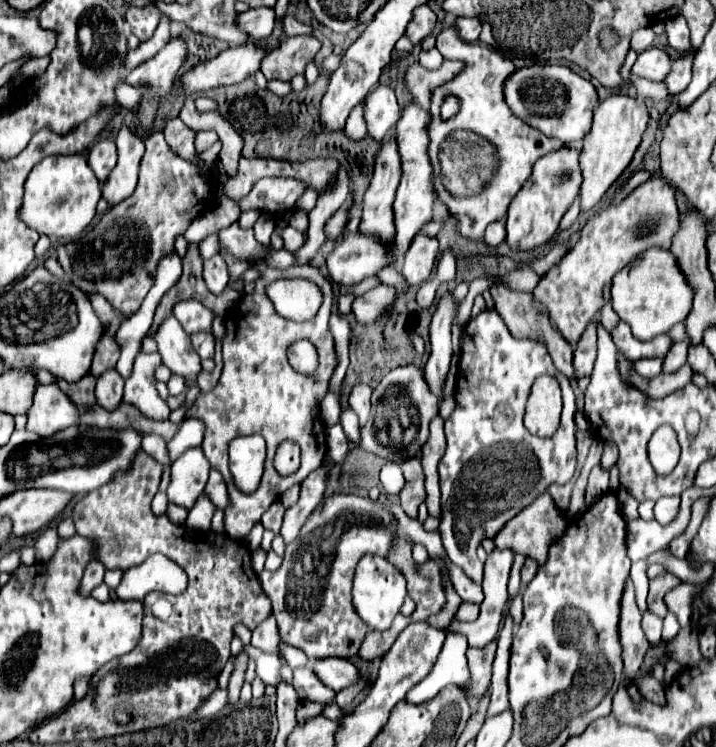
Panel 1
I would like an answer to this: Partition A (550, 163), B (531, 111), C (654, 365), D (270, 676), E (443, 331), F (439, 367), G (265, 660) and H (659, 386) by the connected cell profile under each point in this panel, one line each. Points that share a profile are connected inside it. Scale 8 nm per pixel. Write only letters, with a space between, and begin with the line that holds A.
A
B
C
D G
E F
H

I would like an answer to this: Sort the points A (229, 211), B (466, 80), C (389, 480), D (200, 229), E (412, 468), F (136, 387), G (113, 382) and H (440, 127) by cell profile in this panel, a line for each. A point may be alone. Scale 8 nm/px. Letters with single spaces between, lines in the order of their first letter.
A D
B H
C
E
F
G

